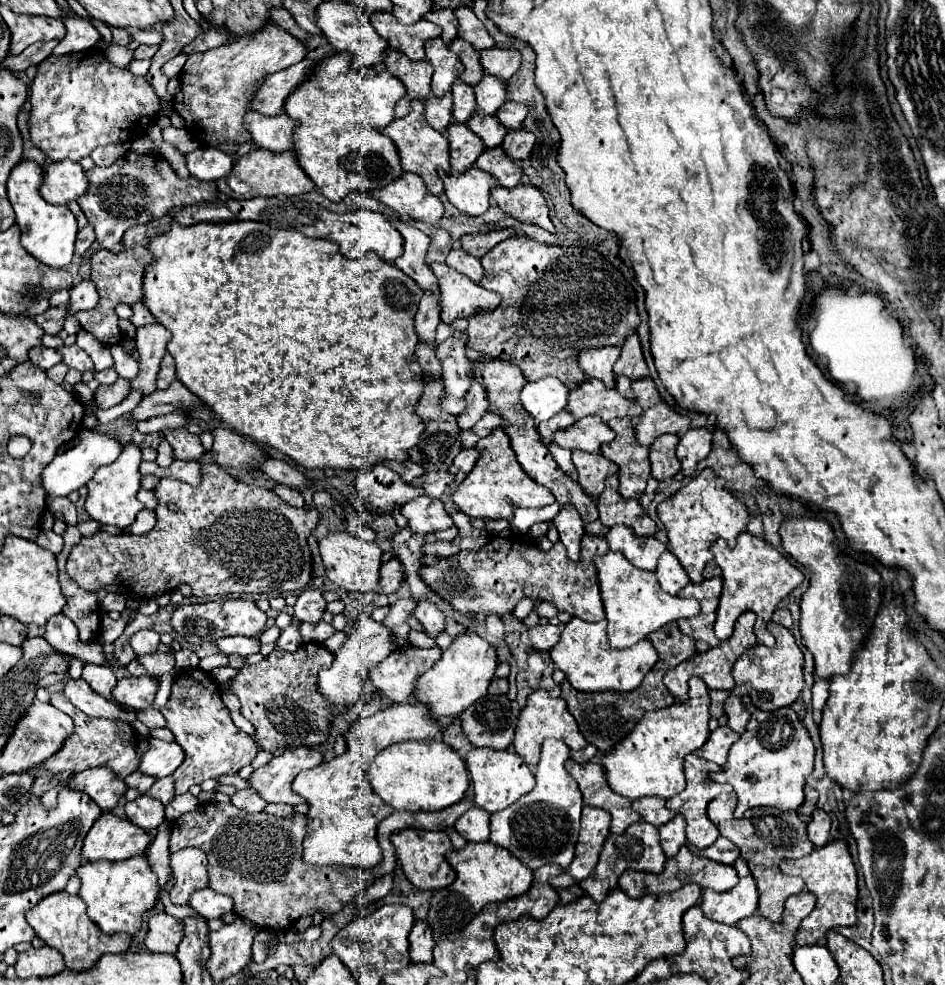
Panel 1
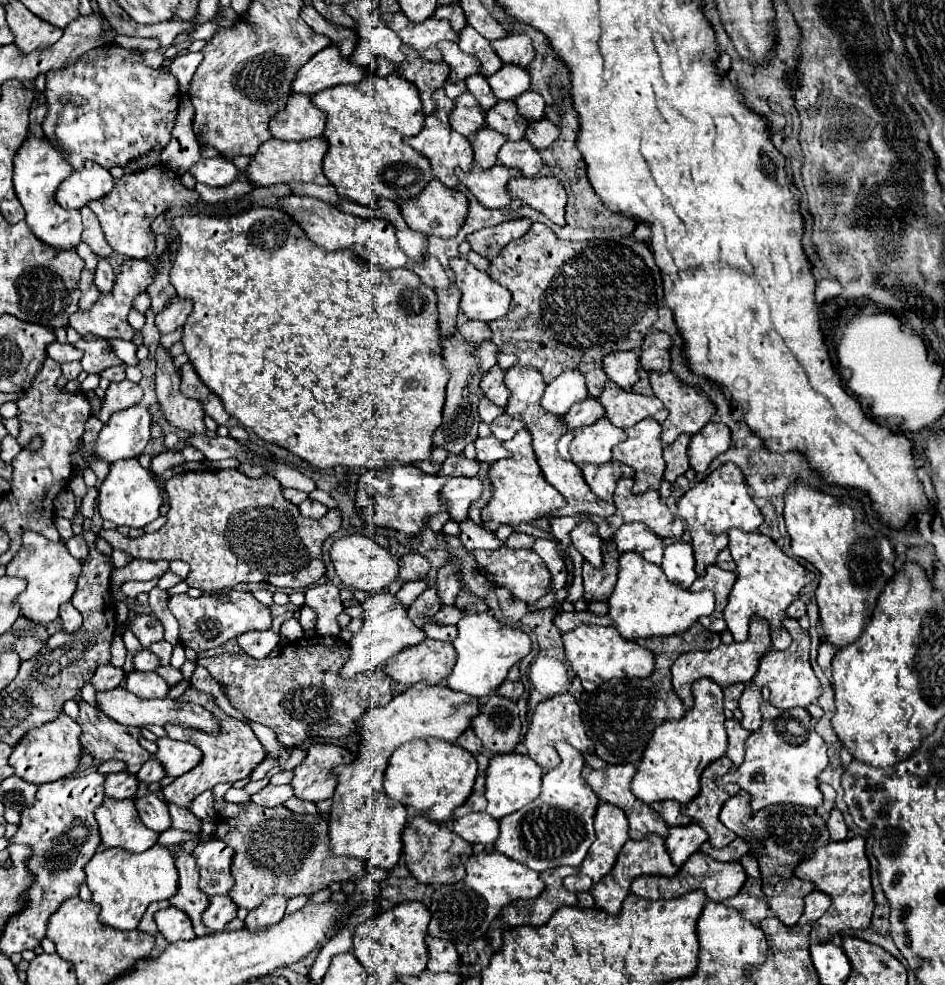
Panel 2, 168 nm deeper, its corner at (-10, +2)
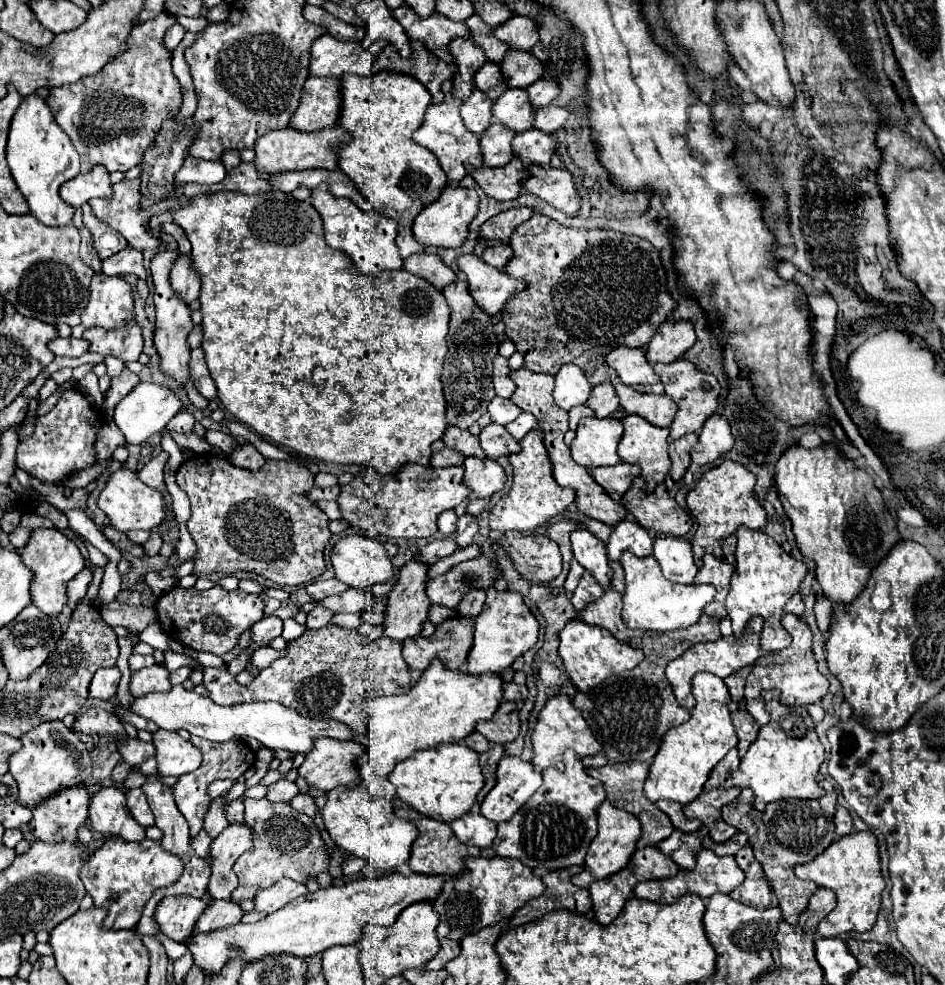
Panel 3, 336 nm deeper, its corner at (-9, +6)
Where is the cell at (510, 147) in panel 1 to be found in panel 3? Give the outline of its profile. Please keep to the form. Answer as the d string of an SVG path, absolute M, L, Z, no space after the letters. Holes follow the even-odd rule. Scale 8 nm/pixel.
M541 107L535 111L533 127L545 133L555 133L563 127L571 111L565 111L565 107Z

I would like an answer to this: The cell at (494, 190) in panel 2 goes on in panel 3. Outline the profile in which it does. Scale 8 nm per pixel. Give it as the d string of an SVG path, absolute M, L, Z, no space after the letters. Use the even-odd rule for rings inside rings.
M511 159L505 167L497 169L473 169L471 177L477 185L497 201L509 201L519 197L521 179L525 179L527 167L519 159Z

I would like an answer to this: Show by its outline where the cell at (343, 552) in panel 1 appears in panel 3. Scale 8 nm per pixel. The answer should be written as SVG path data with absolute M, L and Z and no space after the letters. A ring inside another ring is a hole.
M349 535L331 549L335 577L349 587L365 589L393 579L393 563L385 547L367 535Z

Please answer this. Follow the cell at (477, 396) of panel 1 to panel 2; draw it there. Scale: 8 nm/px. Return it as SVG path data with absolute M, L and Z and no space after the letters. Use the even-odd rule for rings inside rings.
M494 365L494 367L482 377L480 387L484 389L486 397L488 397L494 405L506 407L506 401L508 401L508 397L510 397L510 391L508 391L508 387L504 385L504 371L502 371L498 365Z

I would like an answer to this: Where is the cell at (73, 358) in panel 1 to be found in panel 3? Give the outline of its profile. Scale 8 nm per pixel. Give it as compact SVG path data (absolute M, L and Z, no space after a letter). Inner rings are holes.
M133 323L133 327L127 327L125 331L105 331L101 327L93 327L87 329L83 337L91 343L91 353L99 353L103 357L113 355L123 363L137 361L143 349L143 337L137 323Z

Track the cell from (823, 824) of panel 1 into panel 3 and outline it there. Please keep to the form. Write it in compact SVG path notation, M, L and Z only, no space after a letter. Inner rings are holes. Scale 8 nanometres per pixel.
M837 805L833 823L835 823L835 833L845 837L839 837L837 841L833 841L821 855L817 855L817 859L795 867L795 875L799 879L811 879L819 887L827 887L837 895L837 907L819 923L817 931L823 937L837 937L845 931L859 931L859 933L869 931L877 919L881 891L885 889L885 881L881 877L881 867L879 867L879 849L877 849L875 835L869 829L847 835L853 829L853 821L849 811L841 805Z

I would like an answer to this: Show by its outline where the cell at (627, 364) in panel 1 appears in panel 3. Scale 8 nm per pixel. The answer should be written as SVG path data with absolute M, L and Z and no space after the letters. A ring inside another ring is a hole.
M663 321L647 345L647 361L673 363L695 343L695 331L689 321Z

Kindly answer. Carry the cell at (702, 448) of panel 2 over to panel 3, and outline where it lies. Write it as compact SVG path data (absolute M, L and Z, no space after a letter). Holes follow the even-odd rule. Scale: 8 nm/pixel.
M715 413L705 421L705 425L699 433L699 441L691 451L691 461L697 465L713 463L725 451L729 451L733 447L733 443L735 443L735 439L733 439L729 423L721 415Z

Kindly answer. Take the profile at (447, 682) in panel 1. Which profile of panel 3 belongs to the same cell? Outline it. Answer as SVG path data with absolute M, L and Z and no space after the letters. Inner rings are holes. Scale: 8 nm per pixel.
M489 589L483 611L475 617L473 625L473 647L467 655L467 673L469 675L485 675L485 673L501 673L513 665L513 661L531 649L537 641L539 623L525 607L523 597L511 591Z

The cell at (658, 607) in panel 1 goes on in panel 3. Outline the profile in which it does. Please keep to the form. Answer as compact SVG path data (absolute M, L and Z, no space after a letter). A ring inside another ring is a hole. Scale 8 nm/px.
M625 551L621 557L621 565L625 569L625 593L623 593L623 609L621 617L627 627L641 631L675 631L687 629L695 625L703 613L703 607L713 601L715 587L713 585L677 585L669 583L661 575L657 561L653 557L635 557Z

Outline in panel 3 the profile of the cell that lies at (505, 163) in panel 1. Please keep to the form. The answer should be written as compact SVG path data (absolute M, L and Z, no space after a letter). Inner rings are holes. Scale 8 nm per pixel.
M527 129L523 133L517 133L513 139L513 153L523 163L533 163L547 167L551 161L551 155L555 153L555 135L545 135L537 129Z

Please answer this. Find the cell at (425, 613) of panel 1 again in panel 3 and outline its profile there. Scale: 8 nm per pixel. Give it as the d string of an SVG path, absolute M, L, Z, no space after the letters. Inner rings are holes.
M463 515L457 519L457 529L455 529L455 543L457 549L465 549L469 547L469 543L473 541L473 535L477 533L477 521L471 515Z

